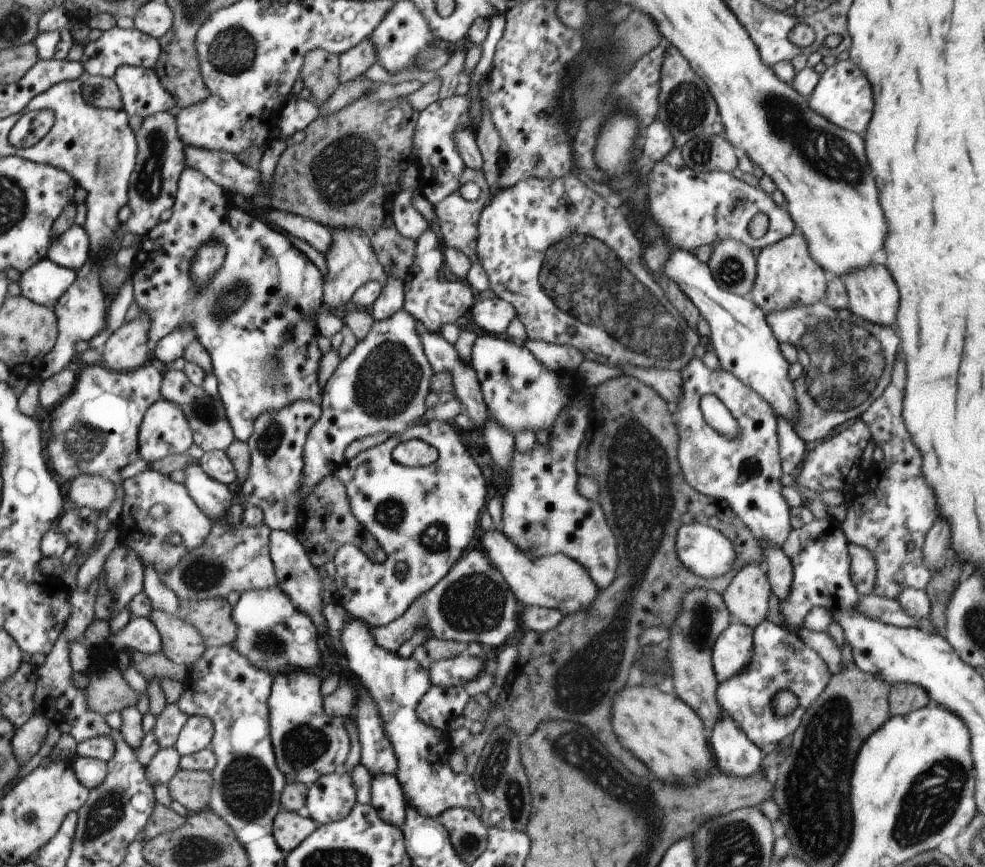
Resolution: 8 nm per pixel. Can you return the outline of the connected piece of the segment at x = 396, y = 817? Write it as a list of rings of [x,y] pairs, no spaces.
[[[371,774],[369,782],[369,796],[371,796],[371,806],[379,812],[379,818],[403,828],[405,822],[405,794],[401,790],[401,784],[395,776],[385,776],[385,774]]]

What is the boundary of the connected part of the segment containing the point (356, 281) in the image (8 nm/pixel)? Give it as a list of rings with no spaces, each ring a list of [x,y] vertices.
[[[333,230],[333,244],[325,256],[325,268],[327,268],[327,276],[325,276],[325,284],[323,284],[323,296],[321,296],[321,310],[337,310],[341,306],[345,306],[353,294],[365,286],[367,282],[379,282],[379,284],[387,284],[387,274],[383,270],[383,266],[379,264],[375,250],[371,250],[371,240],[361,234],[361,230]]]

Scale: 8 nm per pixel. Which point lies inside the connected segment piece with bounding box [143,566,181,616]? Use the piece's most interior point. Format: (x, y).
(162, 598)

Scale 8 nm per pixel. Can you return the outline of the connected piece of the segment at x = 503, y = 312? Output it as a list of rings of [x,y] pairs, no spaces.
[[[489,298],[489,300],[475,300],[475,304],[469,308],[471,320],[479,326],[485,334],[505,336],[507,324],[517,316],[515,306],[501,298]]]

